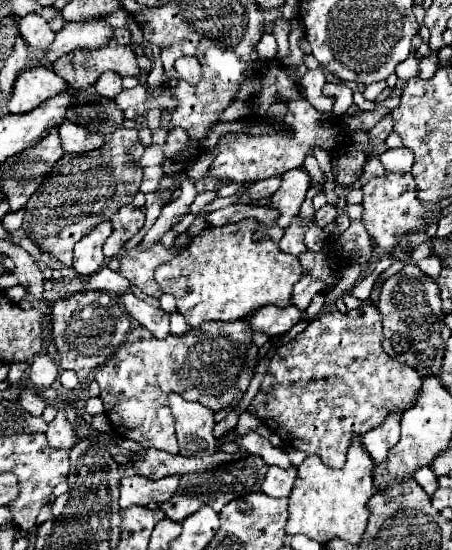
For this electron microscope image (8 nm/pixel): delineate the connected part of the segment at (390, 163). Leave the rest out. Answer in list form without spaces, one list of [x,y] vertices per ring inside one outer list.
[[[400,146],[394,150],[386,150],[380,156],[380,162],[386,168],[386,172],[410,172],[412,162],[414,162],[414,154],[408,148]]]

